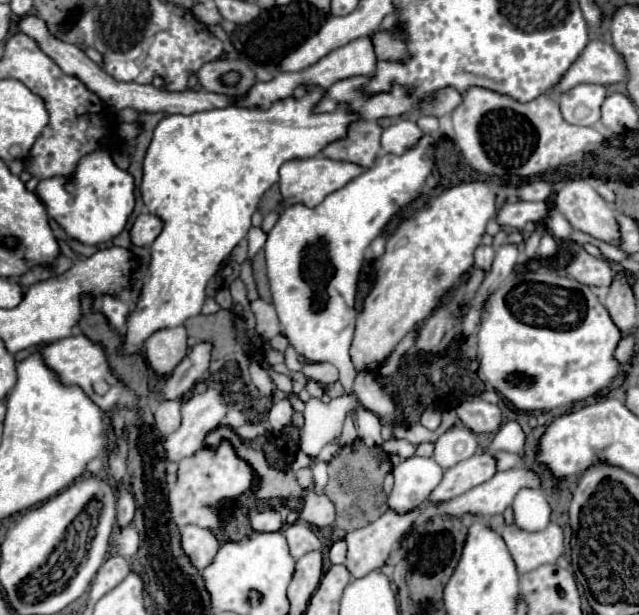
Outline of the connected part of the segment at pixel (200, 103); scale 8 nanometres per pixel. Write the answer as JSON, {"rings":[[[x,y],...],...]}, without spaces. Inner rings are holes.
{"rings":[[[25,17],[19,23],[19,31],[25,33],[25,35],[31,35],[39,43],[43,53],[49,55],[61,67],[63,73],[77,77],[89,91],[99,95],[109,105],[109,109],[113,113],[117,113],[117,111],[121,111],[125,107],[131,107],[131,109],[137,109],[141,113],[157,113],[157,111],[161,111],[161,113],[191,115],[191,113],[197,113],[197,111],[207,111],[207,109],[215,109],[215,107],[227,107],[227,105],[235,103],[235,99],[227,99],[225,95],[217,95],[217,93],[209,93],[209,91],[179,91],[179,93],[173,93],[173,91],[167,91],[167,89],[157,89],[153,85],[117,81],[111,75],[107,75],[95,61],[91,61],[85,55],[85,51],[79,49],[77,45],[69,45],[69,43],[63,43],[59,39],[51,39],[51,35],[47,35],[45,23],[39,17]]]}

